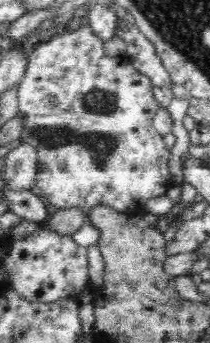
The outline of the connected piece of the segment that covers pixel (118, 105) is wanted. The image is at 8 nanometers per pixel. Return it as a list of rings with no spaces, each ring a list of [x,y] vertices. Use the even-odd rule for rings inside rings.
[[[87,24],[73,31],[64,31],[61,34],[55,34],[51,40],[47,40],[36,46],[34,51],[29,55],[25,74],[17,84],[18,111],[16,114],[20,116],[22,124],[24,124],[20,139],[23,143],[30,144],[36,150],[36,158],[38,159],[36,185],[39,187],[45,200],[59,209],[59,211],[81,209],[81,212],[85,213],[85,216],[88,216],[89,212],[96,206],[105,205],[127,215],[127,217],[145,215],[147,214],[145,213],[147,200],[151,200],[155,196],[163,196],[167,193],[167,190],[170,190],[175,185],[171,178],[170,167],[168,166],[170,150],[163,143],[163,135],[157,133],[152,126],[152,120],[155,114],[157,114],[157,110],[159,110],[159,102],[157,102],[157,99],[155,99],[151,92],[151,79],[145,76],[145,74],[137,72],[139,84],[115,84],[113,82],[113,78],[121,76],[119,72],[123,72],[123,76],[131,76],[131,82],[137,76],[133,72],[133,66],[131,66],[131,70],[127,70],[127,68],[113,68],[115,66],[115,59],[111,59],[111,56],[105,55],[103,43],[101,39],[93,34],[91,27]]]

